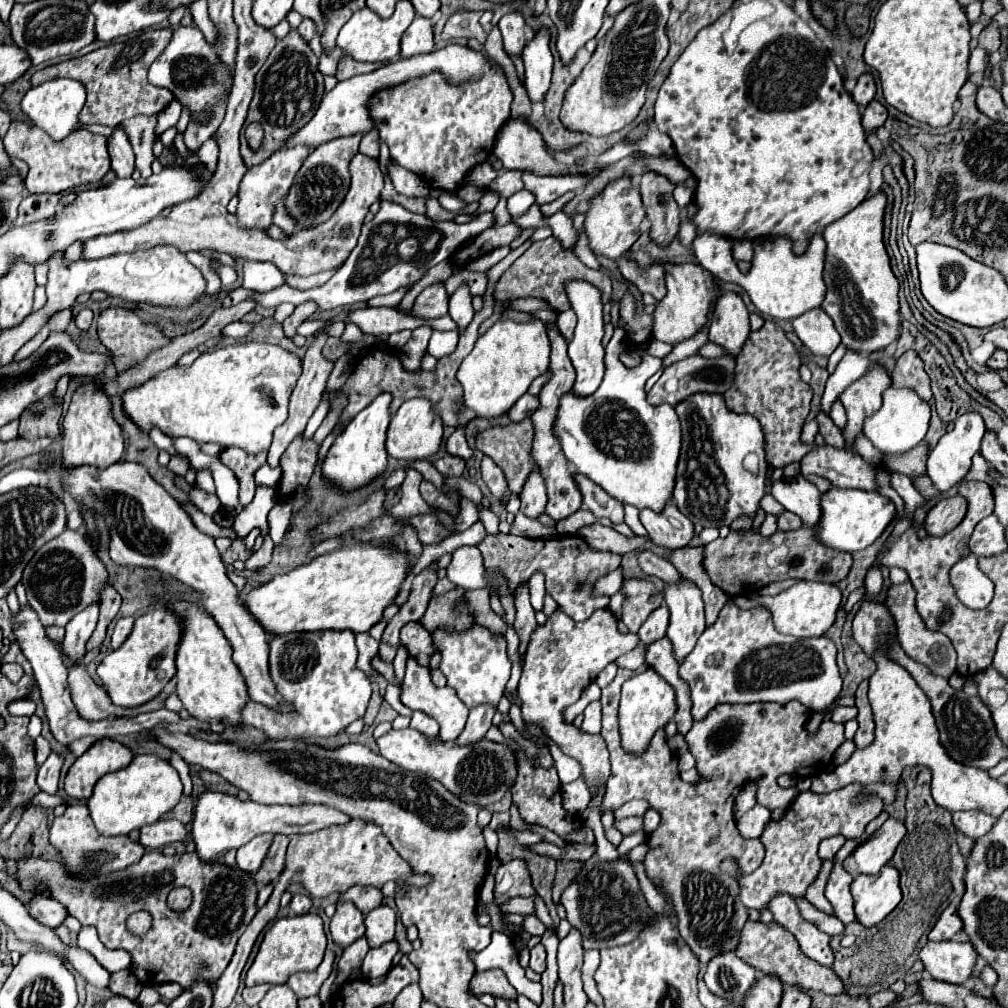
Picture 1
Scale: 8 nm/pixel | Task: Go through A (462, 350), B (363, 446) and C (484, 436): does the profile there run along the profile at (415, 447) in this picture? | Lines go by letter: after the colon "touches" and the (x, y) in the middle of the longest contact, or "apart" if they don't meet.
A: touches (426, 399)
B: touches (386, 434)
C: apart

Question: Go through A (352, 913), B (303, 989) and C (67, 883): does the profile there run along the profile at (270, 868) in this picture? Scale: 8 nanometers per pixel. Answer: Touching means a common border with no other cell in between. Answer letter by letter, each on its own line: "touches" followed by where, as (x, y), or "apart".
A: apart
B: apart
C: touches (255, 882)

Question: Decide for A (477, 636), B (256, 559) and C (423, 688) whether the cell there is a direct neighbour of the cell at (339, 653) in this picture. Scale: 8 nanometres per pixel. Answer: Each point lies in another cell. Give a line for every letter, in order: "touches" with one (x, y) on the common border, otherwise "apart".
A: apart
B: apart
C: apart

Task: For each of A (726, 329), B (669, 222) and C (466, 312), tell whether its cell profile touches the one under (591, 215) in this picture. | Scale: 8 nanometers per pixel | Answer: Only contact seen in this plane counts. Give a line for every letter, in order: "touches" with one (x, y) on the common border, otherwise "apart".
A: apart
B: touches (642, 204)
C: apart

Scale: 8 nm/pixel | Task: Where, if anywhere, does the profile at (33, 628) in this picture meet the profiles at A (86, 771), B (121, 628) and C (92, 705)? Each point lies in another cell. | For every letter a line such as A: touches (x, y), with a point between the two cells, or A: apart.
A: touches (106, 737)
B: apart
C: touches (99, 719)

